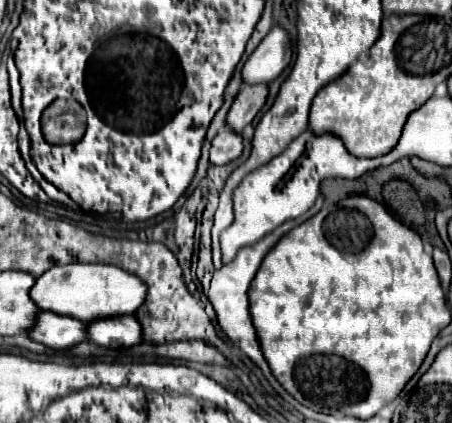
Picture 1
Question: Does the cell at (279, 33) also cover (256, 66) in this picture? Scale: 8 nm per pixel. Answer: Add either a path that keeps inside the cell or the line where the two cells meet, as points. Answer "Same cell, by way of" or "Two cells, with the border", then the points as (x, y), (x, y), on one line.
Same cell, by way of (259, 69)

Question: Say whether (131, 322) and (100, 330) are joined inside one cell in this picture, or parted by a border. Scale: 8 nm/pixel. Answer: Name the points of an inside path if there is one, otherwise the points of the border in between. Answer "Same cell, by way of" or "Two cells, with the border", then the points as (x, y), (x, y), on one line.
Same cell, by way of (124, 330)

